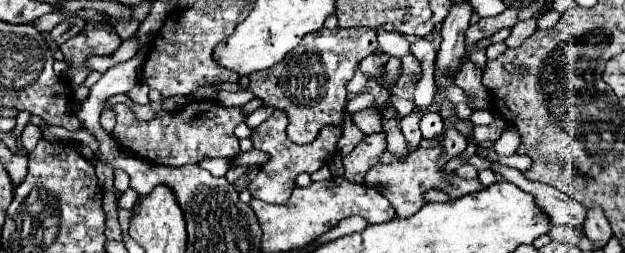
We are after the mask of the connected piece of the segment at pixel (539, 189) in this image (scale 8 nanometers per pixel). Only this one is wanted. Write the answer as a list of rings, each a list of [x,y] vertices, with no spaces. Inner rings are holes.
[[[491,161],[491,171],[501,175],[505,181],[515,183],[521,191],[527,191],[535,197],[535,203],[549,215],[553,225],[569,225],[575,229],[581,229],[585,221],[585,207],[577,201],[573,201],[569,195],[563,195],[559,189],[543,183],[535,183],[527,179],[519,169],[501,165],[497,161]]]

